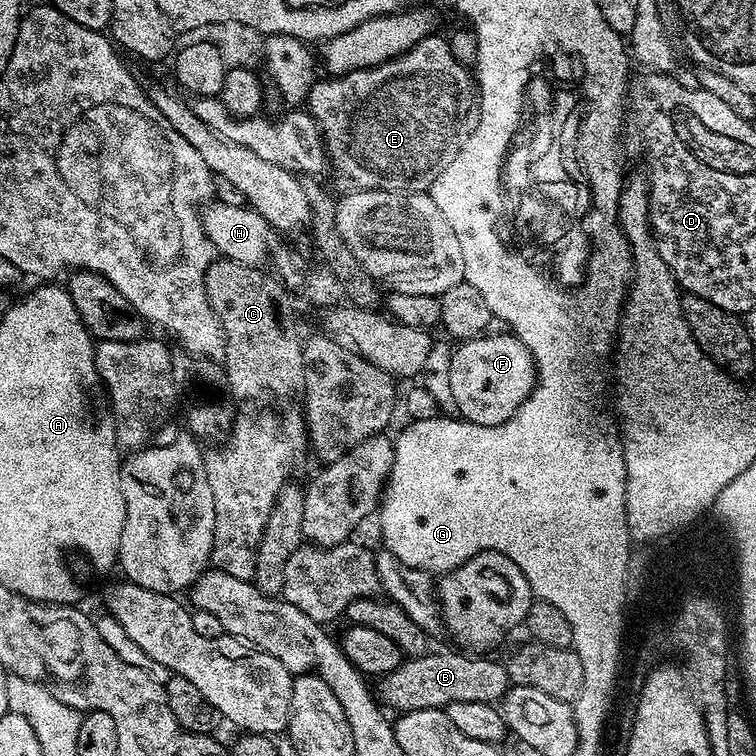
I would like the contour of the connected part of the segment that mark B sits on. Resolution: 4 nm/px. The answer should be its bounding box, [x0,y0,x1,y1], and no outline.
[379,651,508,714]

